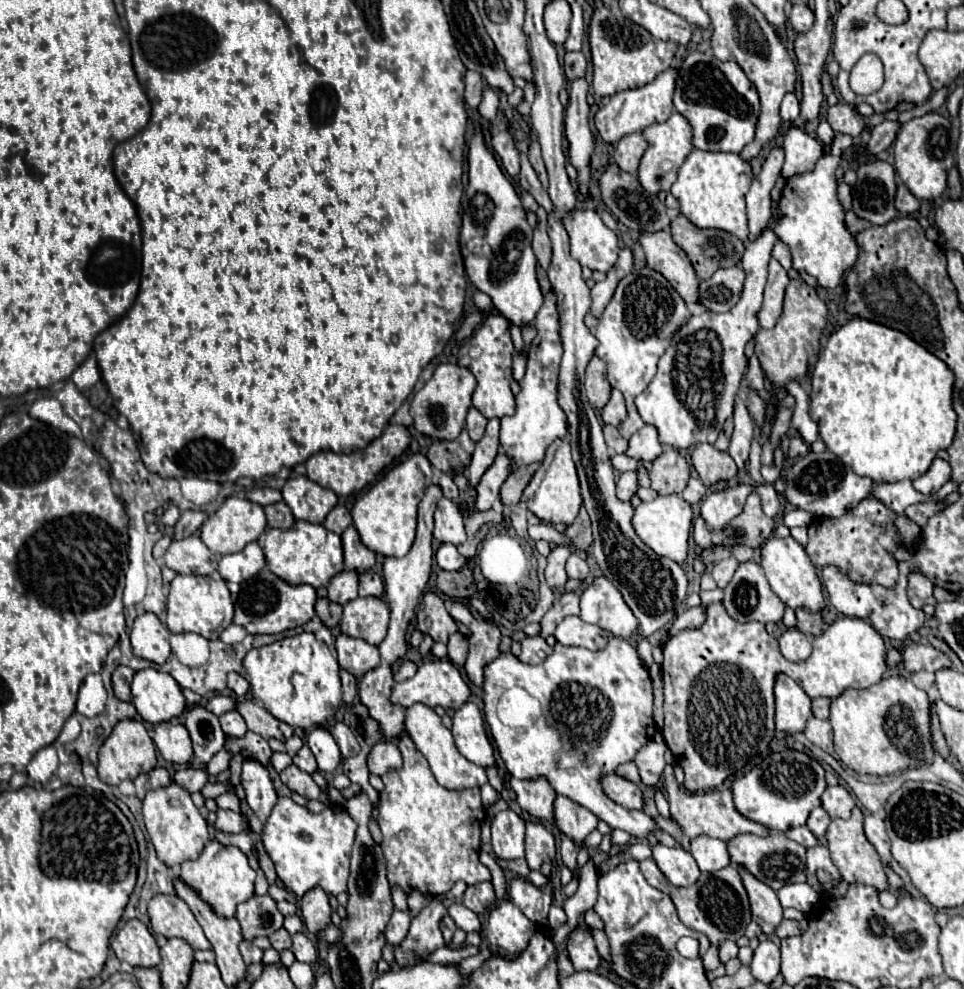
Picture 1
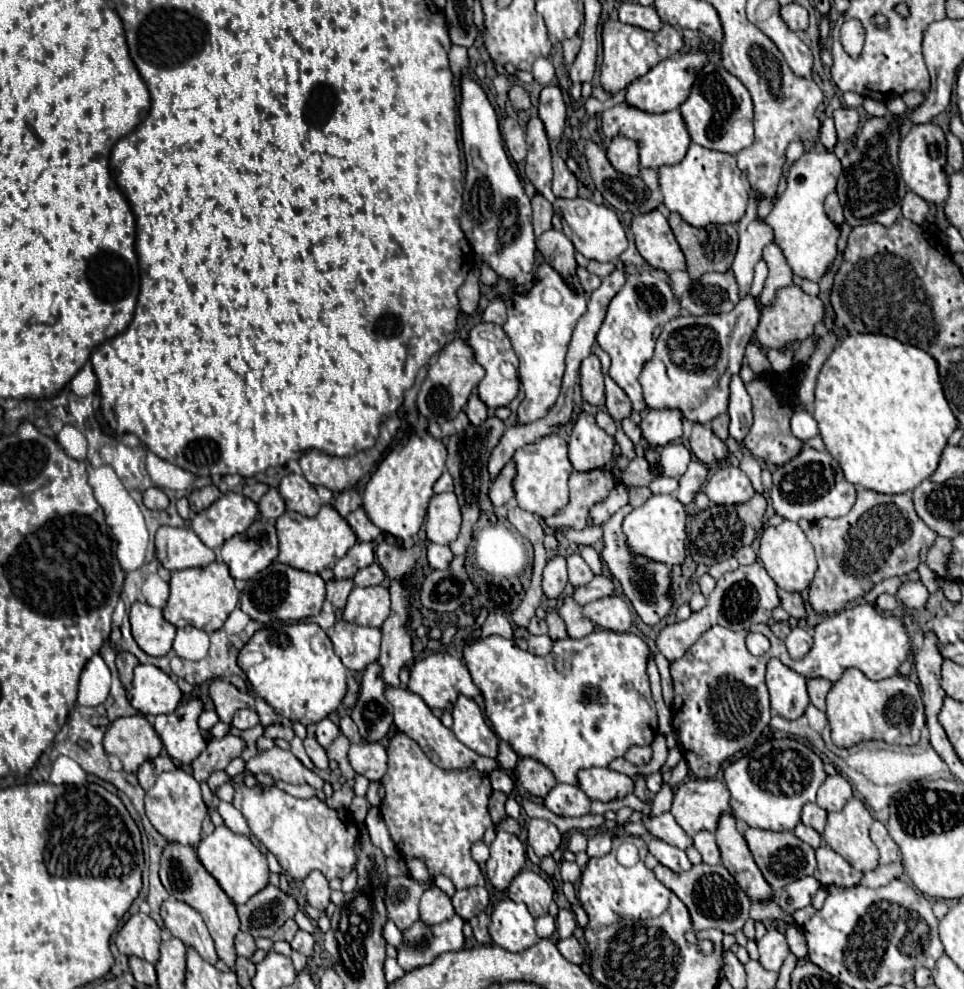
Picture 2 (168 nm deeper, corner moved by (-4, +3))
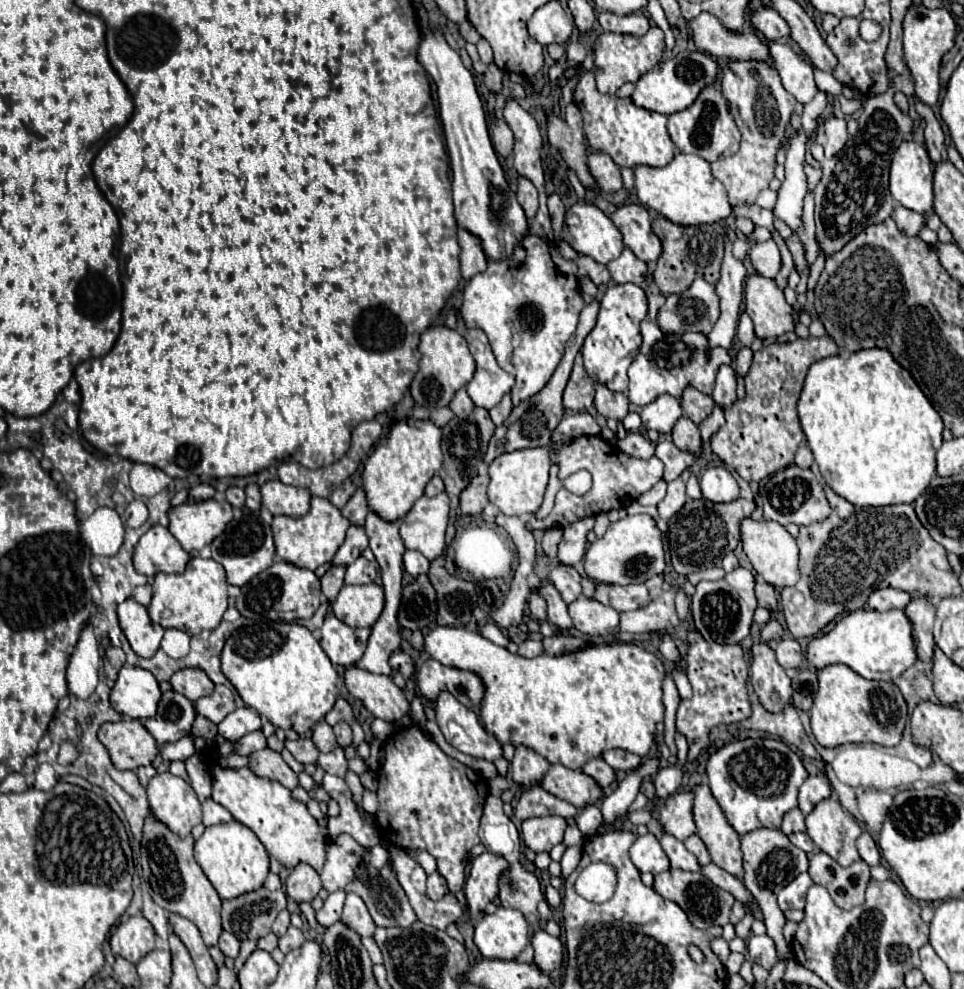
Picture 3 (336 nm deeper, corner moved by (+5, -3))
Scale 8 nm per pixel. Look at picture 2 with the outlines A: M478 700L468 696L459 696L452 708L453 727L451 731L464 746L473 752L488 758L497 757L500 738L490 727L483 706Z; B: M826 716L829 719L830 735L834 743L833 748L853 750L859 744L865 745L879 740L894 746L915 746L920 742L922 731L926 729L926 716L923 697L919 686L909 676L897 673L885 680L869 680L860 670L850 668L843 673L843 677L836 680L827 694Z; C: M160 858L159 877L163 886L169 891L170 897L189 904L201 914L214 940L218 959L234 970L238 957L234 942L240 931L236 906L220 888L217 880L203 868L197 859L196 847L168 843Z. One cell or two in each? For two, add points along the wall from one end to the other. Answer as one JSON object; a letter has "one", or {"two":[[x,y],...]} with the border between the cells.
{"A":"one","B":"one","C":"one"}

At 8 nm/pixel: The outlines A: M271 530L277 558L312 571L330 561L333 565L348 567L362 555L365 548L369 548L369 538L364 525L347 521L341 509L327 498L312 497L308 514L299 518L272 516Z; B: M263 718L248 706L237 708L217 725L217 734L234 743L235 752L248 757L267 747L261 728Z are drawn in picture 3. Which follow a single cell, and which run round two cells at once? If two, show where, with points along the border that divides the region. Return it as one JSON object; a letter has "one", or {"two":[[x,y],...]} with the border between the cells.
{"A":{"two":[[350,522],[345,531],[343,542],[337,548],[332,561]]},"B":{"two":[[260,730],[246,733],[232,742]]}}

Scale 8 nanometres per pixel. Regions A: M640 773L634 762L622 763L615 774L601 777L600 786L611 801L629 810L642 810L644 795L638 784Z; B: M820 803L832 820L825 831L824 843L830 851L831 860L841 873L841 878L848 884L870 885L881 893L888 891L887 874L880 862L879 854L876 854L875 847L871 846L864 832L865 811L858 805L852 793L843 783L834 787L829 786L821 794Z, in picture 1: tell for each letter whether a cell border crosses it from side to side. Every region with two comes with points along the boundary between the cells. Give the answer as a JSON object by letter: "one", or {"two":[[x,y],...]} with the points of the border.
{"A":{"two":[[615,774],[626,778],[637,784]]},"B":{"two":[[857,805],[846,818],[836,817],[831,819]]}}

